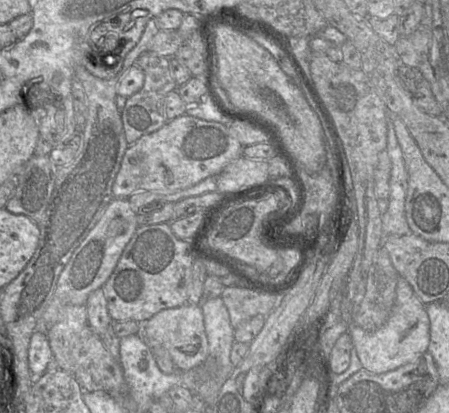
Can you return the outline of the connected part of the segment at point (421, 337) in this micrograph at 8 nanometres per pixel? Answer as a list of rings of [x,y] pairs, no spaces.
[[[403,278],[398,279],[395,304],[383,326],[374,331],[366,331],[352,323],[348,332],[362,369],[373,374],[382,374],[412,362],[427,352],[430,342],[430,322],[426,305]]]

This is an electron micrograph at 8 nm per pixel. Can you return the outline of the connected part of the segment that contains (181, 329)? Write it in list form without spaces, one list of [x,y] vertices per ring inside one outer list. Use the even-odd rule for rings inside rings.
[[[185,303],[176,308],[162,310],[140,322],[137,335],[148,339],[148,347],[162,345],[170,353],[176,369],[181,371],[201,366],[210,356],[203,313],[199,305]]]

